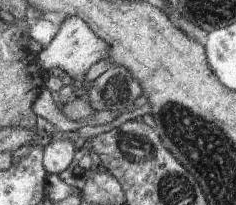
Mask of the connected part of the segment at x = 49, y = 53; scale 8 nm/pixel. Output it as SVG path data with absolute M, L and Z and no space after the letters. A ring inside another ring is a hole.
M70 16L66 17L61 23L56 37L52 39L52 43L46 49L42 48L41 53L36 55L38 56L38 65L42 69L49 72L50 69L59 66L74 80L78 79L83 83L83 88L88 88L89 84L85 83L83 76L88 73L88 69L94 63L98 63L98 61L107 57L108 51L106 49L110 49L110 47L88 27L87 23L84 23L79 17Z

